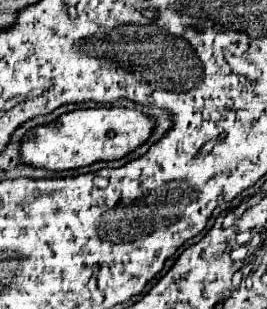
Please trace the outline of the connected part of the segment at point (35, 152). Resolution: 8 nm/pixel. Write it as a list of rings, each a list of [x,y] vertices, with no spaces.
[[[94,108],[74,110],[62,114],[56,122],[38,126],[28,132],[28,140],[22,144],[22,162],[34,168],[70,170],[90,166],[98,160],[118,160],[142,146],[156,126],[156,118],[140,110],[128,108]]]

